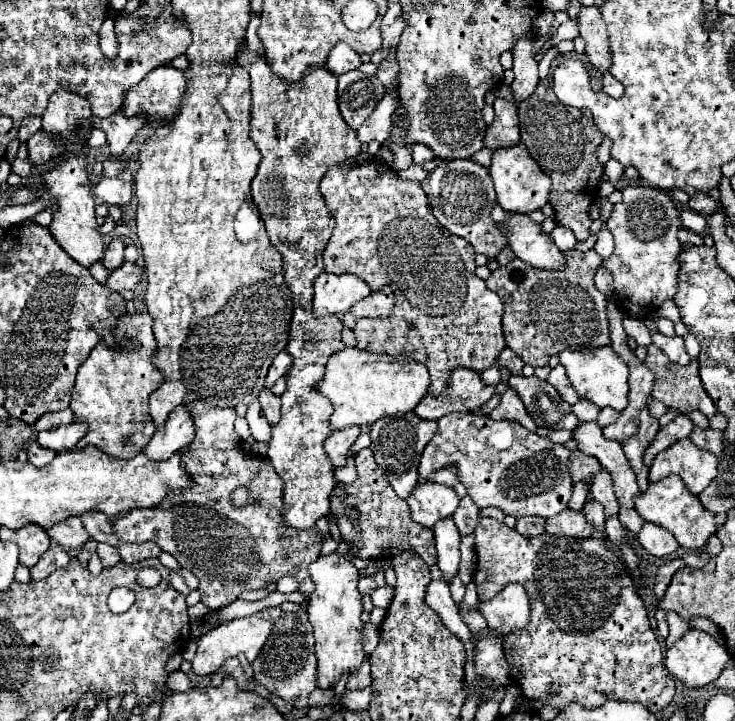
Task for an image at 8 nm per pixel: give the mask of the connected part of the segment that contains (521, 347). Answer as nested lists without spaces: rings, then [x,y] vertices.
[[[572,249],[563,253],[566,259],[565,270],[537,270],[523,260],[515,258],[507,266],[499,266],[493,270],[491,278],[487,280],[489,290],[497,292],[503,300],[505,312],[503,312],[503,334],[507,348],[511,348],[523,362],[533,366],[547,366],[547,360],[551,356],[559,356],[563,350],[589,350],[589,348],[601,348],[609,346],[609,322],[607,322],[607,296],[601,294],[595,288],[593,276],[595,270],[601,266],[601,256],[595,250],[589,250],[585,254]]]

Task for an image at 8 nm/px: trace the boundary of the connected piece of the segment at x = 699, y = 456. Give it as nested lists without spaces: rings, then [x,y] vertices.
[[[689,438],[675,442],[669,446],[669,450],[663,450],[653,460],[653,466],[649,470],[649,480],[657,482],[669,474],[677,474],[683,478],[685,486],[697,496],[701,494],[709,482],[717,476],[717,456],[713,456],[709,450],[697,448]]]

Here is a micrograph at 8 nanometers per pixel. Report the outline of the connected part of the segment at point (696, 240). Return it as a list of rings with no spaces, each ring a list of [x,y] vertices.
[[[687,228],[679,230],[679,240],[681,240],[681,244],[695,244],[695,246],[703,244],[703,236],[697,234],[697,232],[691,232]]]

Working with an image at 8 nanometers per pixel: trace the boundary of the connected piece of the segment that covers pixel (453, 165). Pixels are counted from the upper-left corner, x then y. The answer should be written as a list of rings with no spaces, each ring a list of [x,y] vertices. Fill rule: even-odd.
[[[449,160],[449,166],[435,168],[423,182],[423,192],[429,198],[433,216],[451,234],[457,234],[471,242],[477,254],[495,258],[505,248],[505,236],[495,228],[491,218],[491,206],[495,202],[495,190],[489,170],[477,166],[473,160]]]

